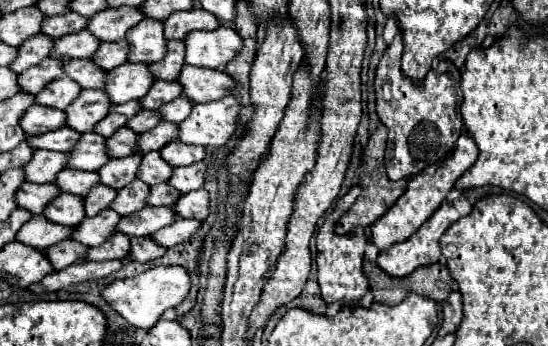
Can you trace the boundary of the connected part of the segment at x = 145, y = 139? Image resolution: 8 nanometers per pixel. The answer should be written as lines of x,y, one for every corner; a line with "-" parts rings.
161,122
159,126
155,126
153,130
141,134
141,140
139,140
139,154
147,154
151,150
161,150
165,144
173,142
179,138
179,130
175,130
177,124
173,122

